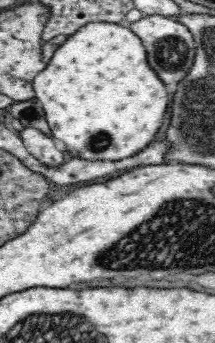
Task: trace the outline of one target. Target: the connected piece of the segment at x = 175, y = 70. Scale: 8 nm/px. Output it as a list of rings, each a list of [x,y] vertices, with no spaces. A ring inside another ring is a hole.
[[[144,16],[142,20],[130,24],[130,30],[142,38],[142,44],[146,48],[148,54],[148,64],[150,68],[154,68],[154,72],[158,74],[158,78],[164,84],[180,84],[184,80],[184,76],[188,74],[188,70],[194,66],[194,58],[196,58],[196,40],[190,32],[190,28],[186,28],[184,24],[166,18],[166,16]]]

